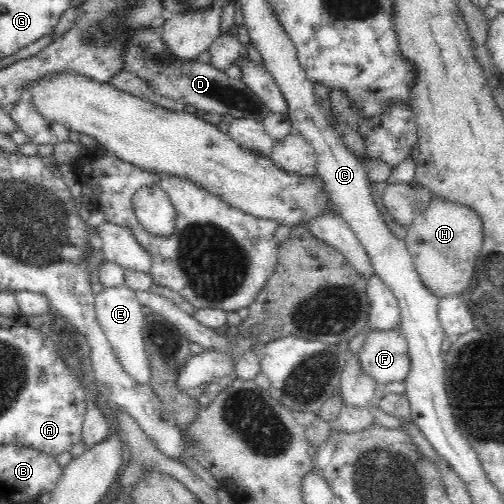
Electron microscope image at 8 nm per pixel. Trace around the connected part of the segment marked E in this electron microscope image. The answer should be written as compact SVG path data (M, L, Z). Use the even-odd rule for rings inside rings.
M102 287L96 294L96 315L100 327L124 370L140 384L151 384L150 357L146 353L143 336L142 304L129 287Z

